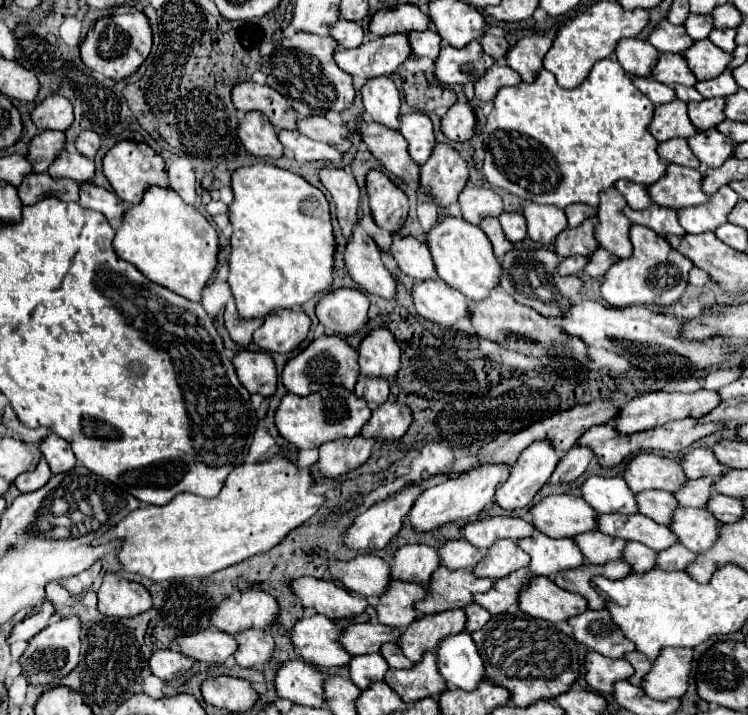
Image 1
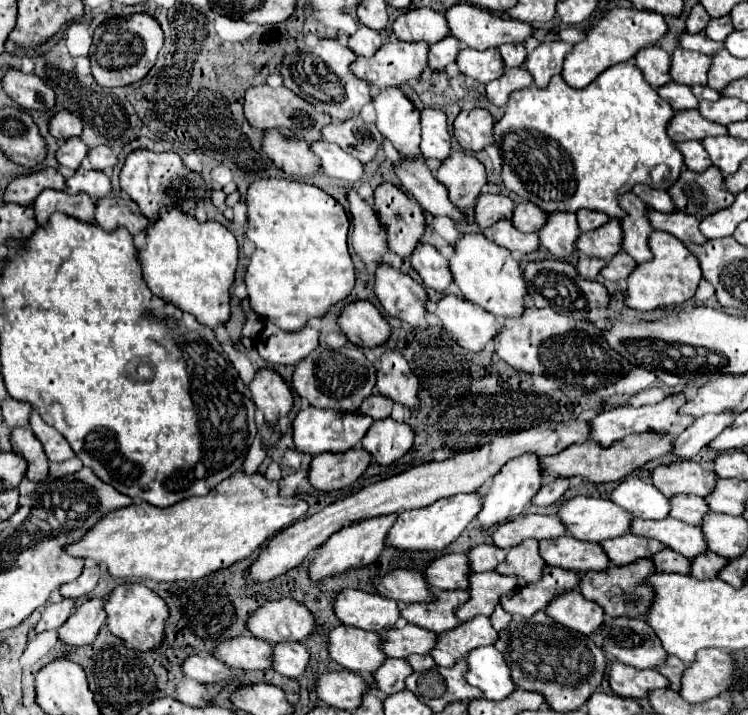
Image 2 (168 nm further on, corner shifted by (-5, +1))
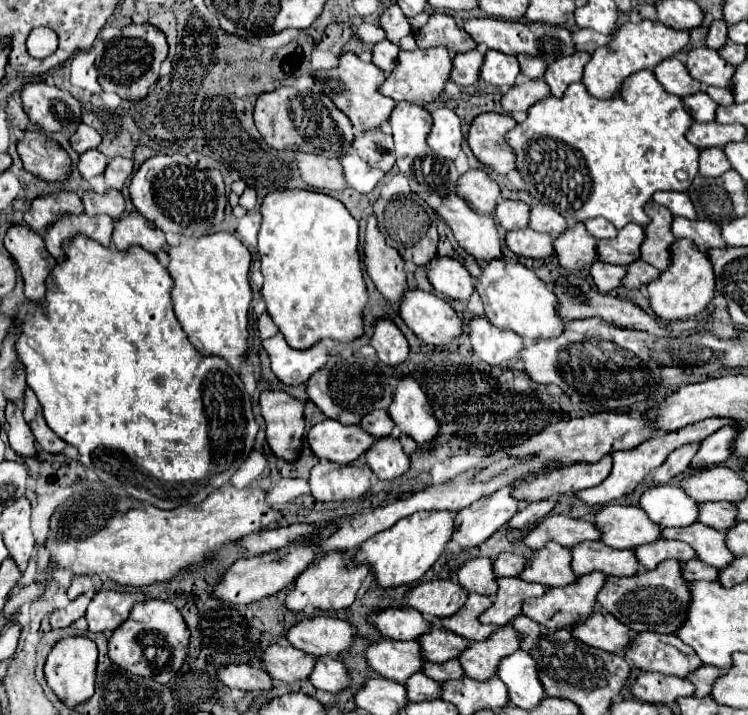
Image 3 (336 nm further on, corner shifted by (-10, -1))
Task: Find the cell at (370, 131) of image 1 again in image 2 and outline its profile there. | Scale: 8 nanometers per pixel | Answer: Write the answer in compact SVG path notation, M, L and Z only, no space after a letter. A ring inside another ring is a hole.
M418 156L418 160L402 158L400 166L394 166L394 172L406 192L410 192L424 210L434 216L462 220L462 212L448 200L448 190L434 178L422 156Z

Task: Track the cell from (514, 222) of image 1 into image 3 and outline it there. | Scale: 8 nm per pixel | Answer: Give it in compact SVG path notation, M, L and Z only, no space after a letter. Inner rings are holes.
M535 204L531 210L529 228L535 232L545 232L545 234L557 238L559 234L563 234L563 230L567 230L567 220L561 214L557 214L551 206Z

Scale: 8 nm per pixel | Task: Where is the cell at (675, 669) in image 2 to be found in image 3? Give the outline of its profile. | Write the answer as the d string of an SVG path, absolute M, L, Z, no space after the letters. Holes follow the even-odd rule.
M701 666L699 672L689 674L689 680L697 686L695 696L697 696L697 698L709 696L709 694L711 694L711 686L715 684L715 678L721 676L721 674L723 674L723 672L721 672L719 668L713 668L713 666Z

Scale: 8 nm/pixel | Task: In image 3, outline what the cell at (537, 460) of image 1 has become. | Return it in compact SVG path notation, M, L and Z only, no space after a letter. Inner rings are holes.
M505 486L457 512L451 540L457 540L463 552L485 542L519 510L519 500L511 496L511 490L513 486Z

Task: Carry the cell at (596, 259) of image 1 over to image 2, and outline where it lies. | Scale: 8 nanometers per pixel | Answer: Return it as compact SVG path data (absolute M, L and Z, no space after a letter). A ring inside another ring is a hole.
M618 252L618 256L612 256L612 260L606 264L606 268L602 268L602 276L606 280L612 280L612 282L618 282L622 278L626 278L632 270L636 268L636 262L626 254L626 252Z

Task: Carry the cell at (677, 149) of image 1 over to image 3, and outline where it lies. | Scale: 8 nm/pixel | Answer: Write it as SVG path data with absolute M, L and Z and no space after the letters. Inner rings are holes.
M707 148L701 150L701 160L699 160L701 168L699 174L705 178L715 178L719 174L725 174L727 170L731 170L731 164L727 162L727 156L723 154L721 148Z

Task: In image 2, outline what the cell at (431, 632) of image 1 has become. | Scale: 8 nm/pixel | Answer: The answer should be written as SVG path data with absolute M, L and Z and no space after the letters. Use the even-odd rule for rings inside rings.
M476 616L474 620L462 622L454 632L438 634L430 656L434 658L436 666L452 666L456 660L464 658L472 648L494 644L498 632L492 628L486 616Z

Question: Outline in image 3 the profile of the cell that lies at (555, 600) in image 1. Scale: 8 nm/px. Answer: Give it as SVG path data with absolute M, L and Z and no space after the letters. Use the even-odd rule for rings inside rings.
M595 612L585 624L575 626L573 636L587 646L593 646L611 654L619 654L621 650L625 650L627 644L631 644L629 628L623 626L611 614L603 616L601 612Z

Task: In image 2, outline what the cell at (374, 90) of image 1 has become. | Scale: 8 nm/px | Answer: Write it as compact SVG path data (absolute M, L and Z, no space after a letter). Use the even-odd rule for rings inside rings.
M384 88L372 100L378 130L394 144L402 156L420 154L420 112L400 88Z

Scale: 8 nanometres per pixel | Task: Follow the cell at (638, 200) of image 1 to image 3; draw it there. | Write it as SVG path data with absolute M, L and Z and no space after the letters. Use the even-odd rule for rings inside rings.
M657 192L653 196L653 200L661 206L667 206L673 212L673 216L683 216L687 220L697 218L695 206L693 206L691 198L685 192Z

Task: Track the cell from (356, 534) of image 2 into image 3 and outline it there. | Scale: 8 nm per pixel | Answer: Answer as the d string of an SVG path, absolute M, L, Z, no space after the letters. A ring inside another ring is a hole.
M339 552L339 554L327 554L327 558L323 556L317 566L309 566L295 580L295 588L287 594L285 608L293 614L301 614L305 608L329 612L329 610L345 610L347 606L351 606L355 600L355 592L359 590L363 578L369 574L369 568L363 564L363 566L355 566L347 570L345 568L347 562L349 562L347 554Z

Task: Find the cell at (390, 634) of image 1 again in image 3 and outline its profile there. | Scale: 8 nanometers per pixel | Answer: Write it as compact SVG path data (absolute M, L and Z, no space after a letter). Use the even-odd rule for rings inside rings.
M433 628L429 634L423 634L419 638L419 644L423 648L423 656L429 662L443 664L447 660L459 658L459 654L467 648L469 640L459 636L459 634L455 634L455 632Z

